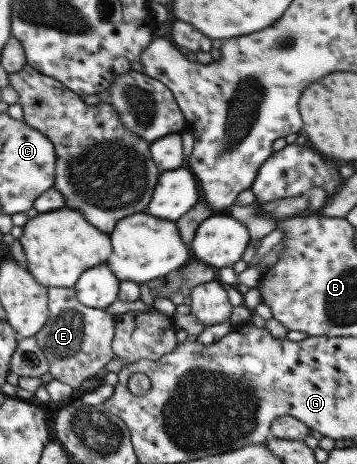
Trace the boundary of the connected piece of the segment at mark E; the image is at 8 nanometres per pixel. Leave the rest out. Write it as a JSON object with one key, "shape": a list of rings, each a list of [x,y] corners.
{"shape":[[[46,287],[48,319],[33,336],[47,359],[47,372],[53,380],[59,380],[71,388],[77,388],[83,380],[101,372],[114,358],[110,345],[114,333],[112,310],[83,306],[75,300],[75,293],[73,287]]]}

